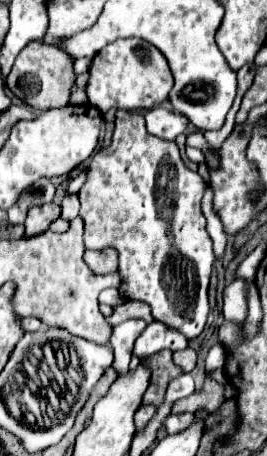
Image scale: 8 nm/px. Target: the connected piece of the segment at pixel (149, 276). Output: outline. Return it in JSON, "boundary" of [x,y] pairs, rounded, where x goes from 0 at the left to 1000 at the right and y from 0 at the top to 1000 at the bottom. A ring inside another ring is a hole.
{"boundary":[[[438,241],[416,320],[378,325],[341,346],[326,399],[296,417],[296,474],[318,487],[318,539],[348,548],[423,539],[446,553],[446,596],[461,605],[453,640],[476,658],[551,662],[581,702],[685,728],[708,746],[753,732],[783,689],[775,632],[805,561],[753,465],[753,434],[775,417],[783,404],[745,377],[723,377],[685,360],[663,316],[558,294],[543,259],[476,241]]]}

